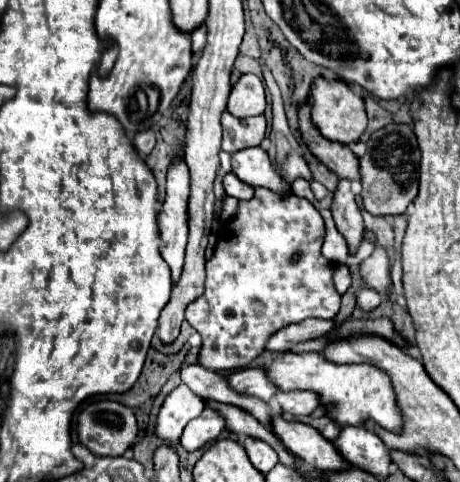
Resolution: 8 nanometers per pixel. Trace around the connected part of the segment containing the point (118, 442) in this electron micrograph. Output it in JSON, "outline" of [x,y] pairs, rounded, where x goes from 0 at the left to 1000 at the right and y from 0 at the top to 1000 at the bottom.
{"outline":[[[209,832],[187,840],[170,861],[170,911],[204,944],[222,948],[265,948],[274,932],[291,927],[300,907],[300,878],[291,853],[252,832]]]}

